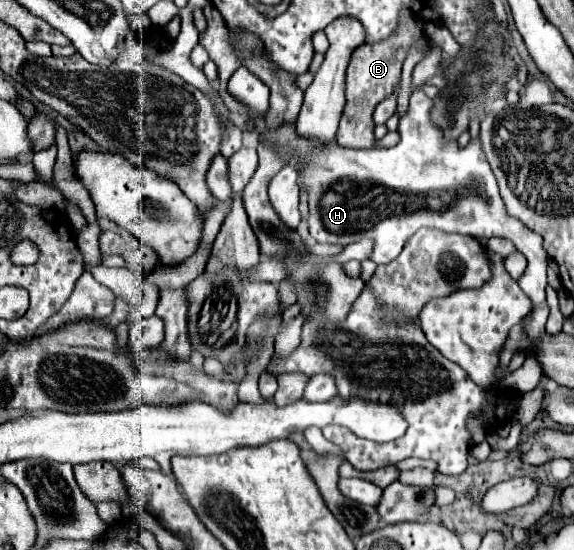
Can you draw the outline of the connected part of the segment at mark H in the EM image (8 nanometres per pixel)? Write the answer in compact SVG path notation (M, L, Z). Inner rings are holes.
M243 65L231 75L227 83L229 95L233 95L239 103L243 103L249 111L257 113L259 117L249 117L251 129L249 133L257 135L259 143L265 143L281 157L295 161L299 167L299 177L303 181L303 187L309 195L309 233L317 243L331 243L331 245L349 245L357 243L365 237L375 241L373 261L375 263L389 263L393 261L405 241L419 229L419 227L435 227L445 233L463 233L473 237L509 237L515 247L527 257L529 265L525 273L519 277L519 287L525 291L525 295L533 301L533 305L539 305L545 301L545 287L547 287L547 251L543 249L543 239L535 231L527 229L519 219L511 217L505 209L505 203L499 195L499 187L495 181L495 175L489 167L489 161L481 149L481 139L471 139L465 147L459 147L457 141L447 141L441 133L441 127L433 123L431 111L433 111L433 99L429 99L421 89L413 91L409 115L399 121L399 133L401 141L399 145L391 149L347 149L337 145L337 141L321 143L319 139L305 139L297 133L295 123L281 123L273 131L265 125L265 115L269 111L269 87L261 83L253 73L249 73Z

